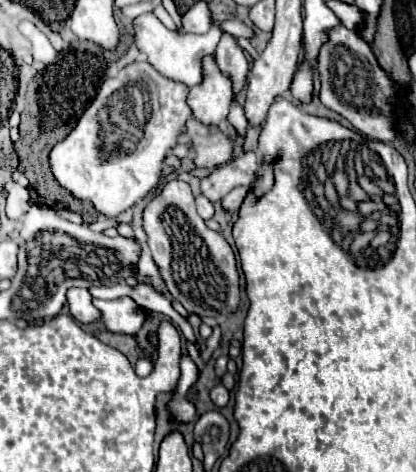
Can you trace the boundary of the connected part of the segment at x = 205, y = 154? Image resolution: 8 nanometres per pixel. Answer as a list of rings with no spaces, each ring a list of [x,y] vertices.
[[[193,118],[187,132],[193,132],[195,164],[199,168],[215,168],[233,160],[233,142],[219,126],[205,126]]]

